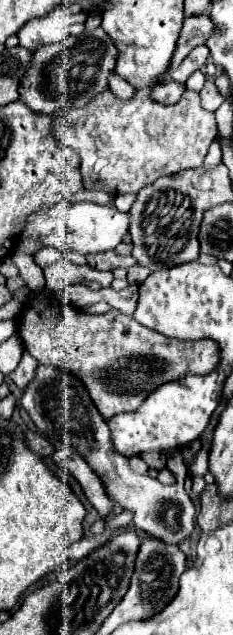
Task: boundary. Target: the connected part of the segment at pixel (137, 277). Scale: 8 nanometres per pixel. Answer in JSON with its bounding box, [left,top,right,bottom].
[128,264,150,284]

